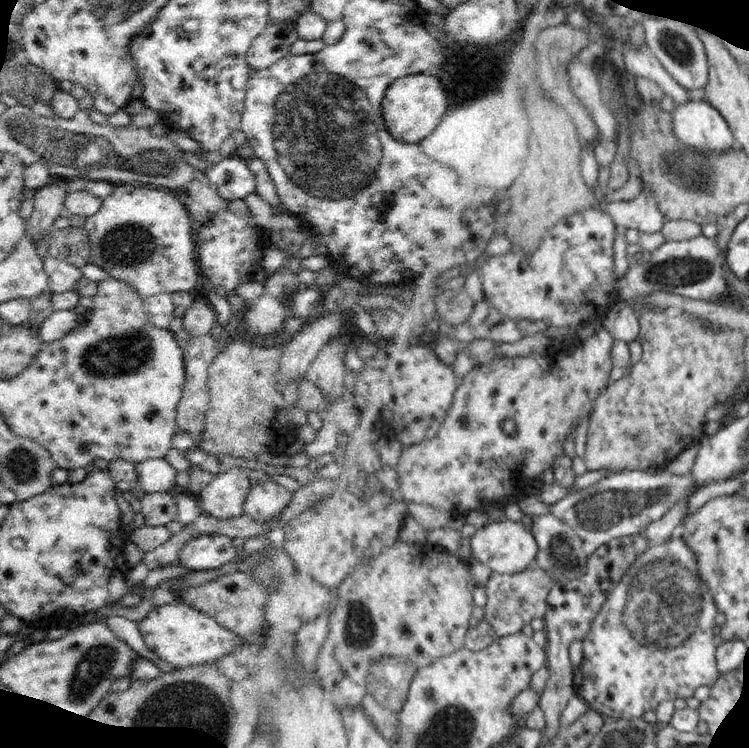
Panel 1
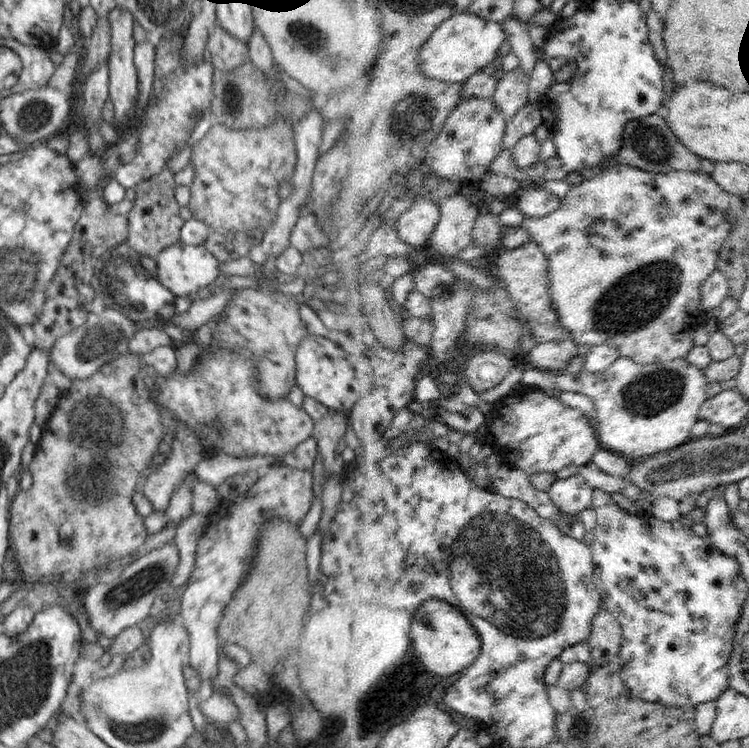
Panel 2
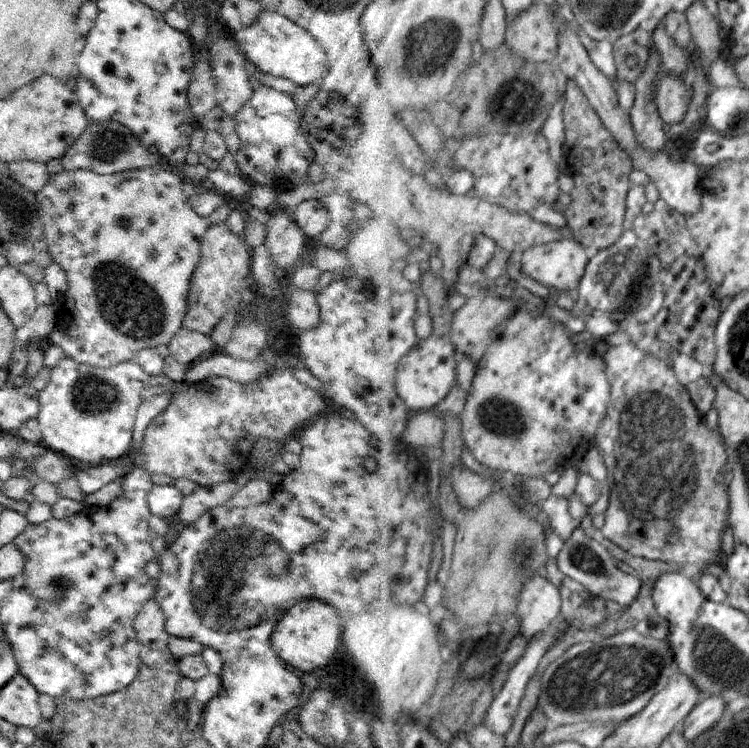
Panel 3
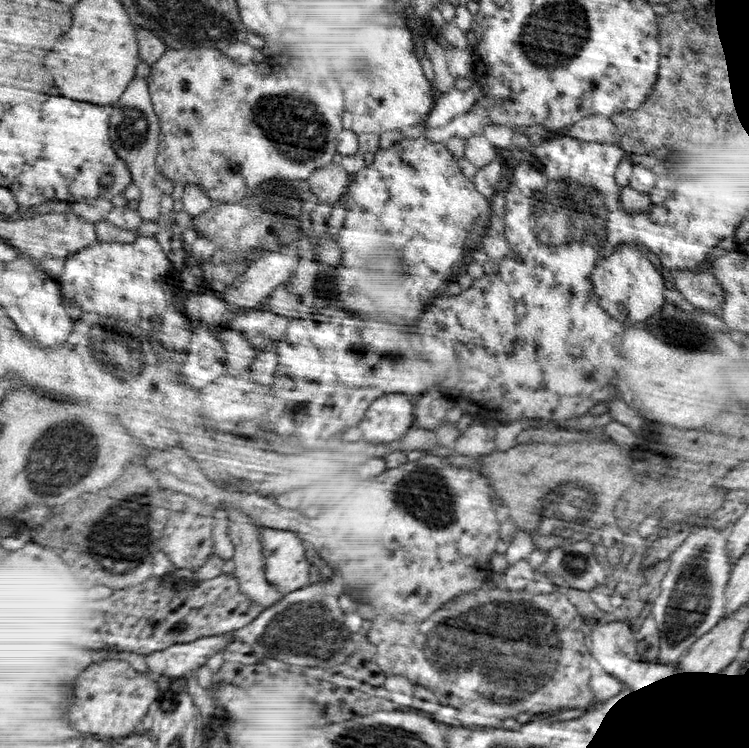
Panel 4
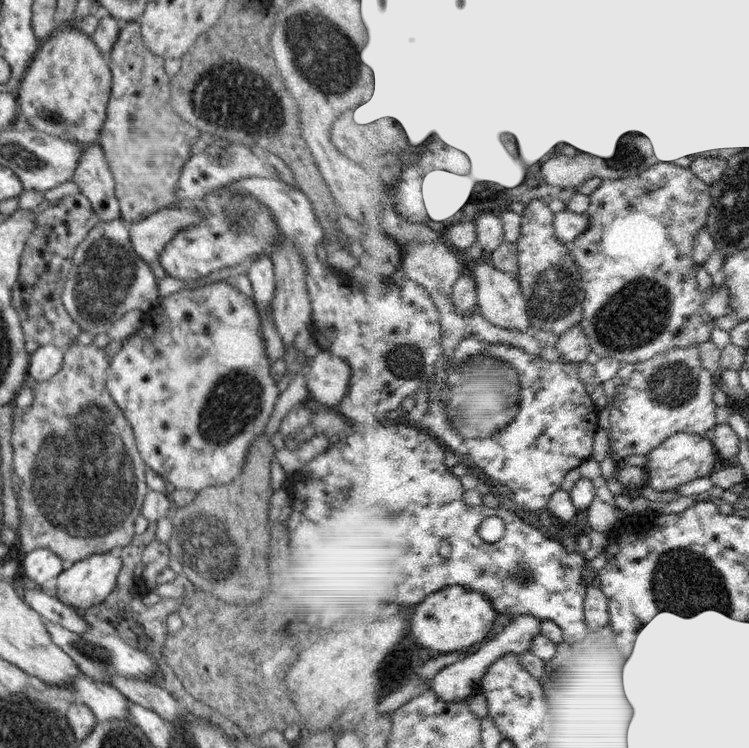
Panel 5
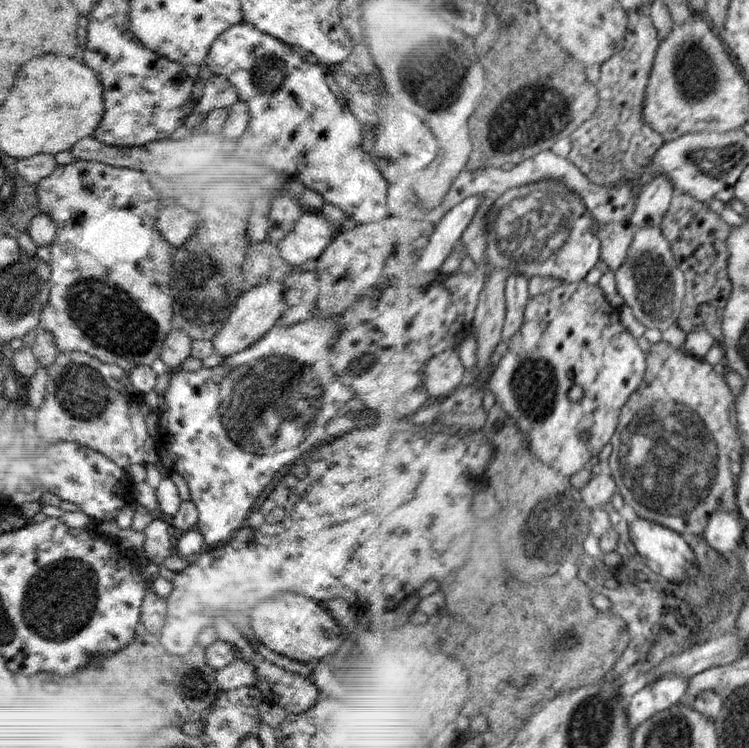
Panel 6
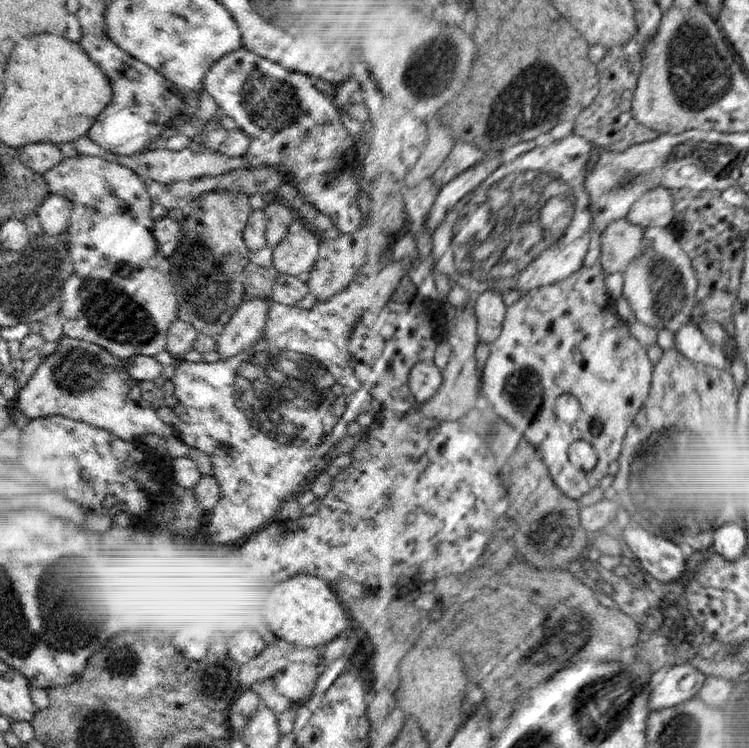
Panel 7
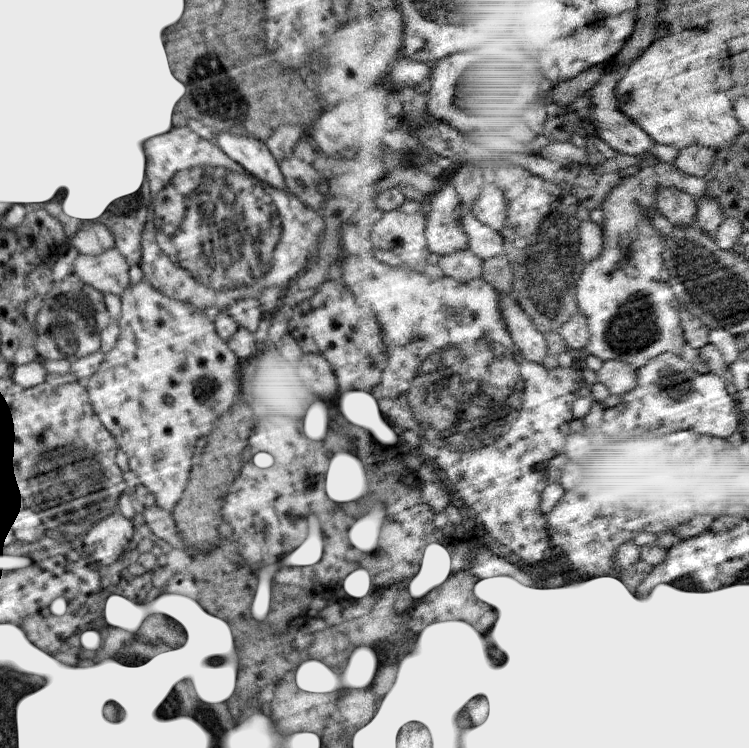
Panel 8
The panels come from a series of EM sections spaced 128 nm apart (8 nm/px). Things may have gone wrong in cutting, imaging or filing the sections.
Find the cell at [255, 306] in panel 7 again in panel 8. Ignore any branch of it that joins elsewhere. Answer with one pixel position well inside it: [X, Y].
[535, 345]

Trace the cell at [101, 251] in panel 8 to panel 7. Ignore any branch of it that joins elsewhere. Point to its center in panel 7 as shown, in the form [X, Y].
[651, 210]

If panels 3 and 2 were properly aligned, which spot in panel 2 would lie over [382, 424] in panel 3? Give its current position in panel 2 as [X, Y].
[368, 420]

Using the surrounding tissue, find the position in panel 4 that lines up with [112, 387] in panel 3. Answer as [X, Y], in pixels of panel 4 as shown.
[365, 103]

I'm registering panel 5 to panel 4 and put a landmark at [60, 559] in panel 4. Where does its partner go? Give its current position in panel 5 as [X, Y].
[217, 37]

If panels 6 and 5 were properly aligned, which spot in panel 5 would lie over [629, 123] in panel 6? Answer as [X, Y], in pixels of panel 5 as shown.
[127, 119]

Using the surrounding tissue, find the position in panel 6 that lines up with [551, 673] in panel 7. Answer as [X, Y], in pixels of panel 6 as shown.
[556, 680]

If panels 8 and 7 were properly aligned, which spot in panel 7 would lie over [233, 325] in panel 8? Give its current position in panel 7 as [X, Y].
[496, 323]

